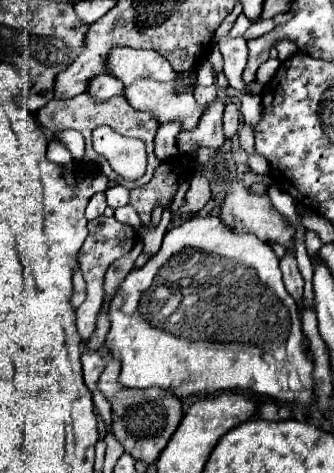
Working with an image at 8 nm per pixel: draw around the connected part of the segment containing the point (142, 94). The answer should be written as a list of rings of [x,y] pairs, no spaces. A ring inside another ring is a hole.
[[[116,46],[110,50],[110,54],[106,58],[106,68],[112,76],[116,76],[124,84],[124,96],[132,108],[152,112],[162,124],[178,120],[184,130],[192,130],[198,124],[198,120],[204,112],[204,106],[198,106],[194,102],[192,88],[186,88],[180,94],[174,90],[176,72],[168,64],[168,60],[162,58],[158,52]]]

